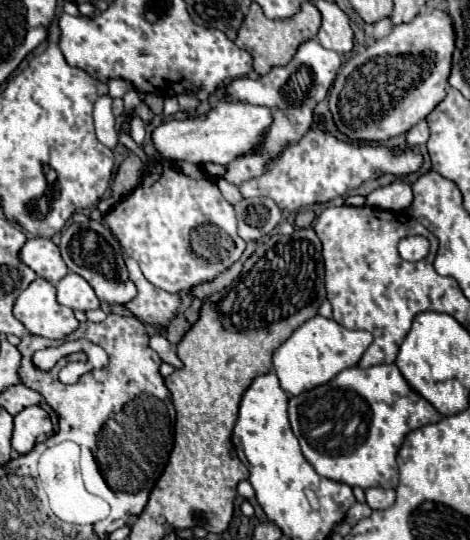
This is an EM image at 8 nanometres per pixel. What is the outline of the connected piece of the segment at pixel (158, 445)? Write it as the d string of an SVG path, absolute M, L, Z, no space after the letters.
M109 313L105 321L101 323L91 323L91 321L85 321L79 325L79 329L75 329L69 337L69 339L87 339L95 345L101 345L105 349L105 353L109 355L109 363L101 369L93 369L91 373L83 375L75 385L63 385L59 381L59 371L71 363L71 361L87 361L87 355L85 353L75 353L75 355L67 355L65 359L61 359L49 373L43 373L39 369L33 367L31 363L31 355L39 349L45 349L45 347L59 347L61 341L51 341L51 339L45 339L45 337L37 337L37 335L23 335L21 337L21 343L17 345L19 353L21 353L21 369L19 369L19 377L21 377L21 383L27 385L29 389L37 391L43 395L43 399L51 405L51 409L59 415L59 431L61 433L61 441L67 439L69 435L73 435L73 431L69 431L69 421L71 421L71 415L75 419L75 427L71 423L71 429L75 429L75 433L95 433L95 459L97 459L97 465L101 469L101 475L105 479L105 483L109 487L115 487L115 493L123 493L123 495L129 495L129 497L135 497L135 505L131 503L131 515L139 515L141 509L145 507L147 499L149 499L149 491L153 489L155 481L159 479L159 475L163 473L165 465L167 465L167 459L169 459L169 451L173 447L173 427L175 427L175 409L173 409L173 403L171 403L171 393L169 389L165 387L163 383L163 377L159 373L159 365L161 365L161 359L157 357L155 361L155 351L149 347L149 335L147 335L147 329L145 325L133 317L133 315L117 315L117 313Z

